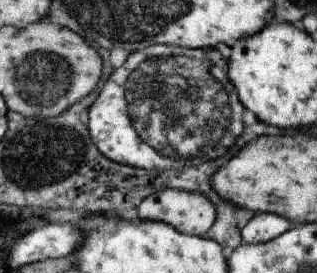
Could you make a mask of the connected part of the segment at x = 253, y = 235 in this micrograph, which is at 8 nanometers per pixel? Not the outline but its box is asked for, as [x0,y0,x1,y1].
[239,213,290,244]

